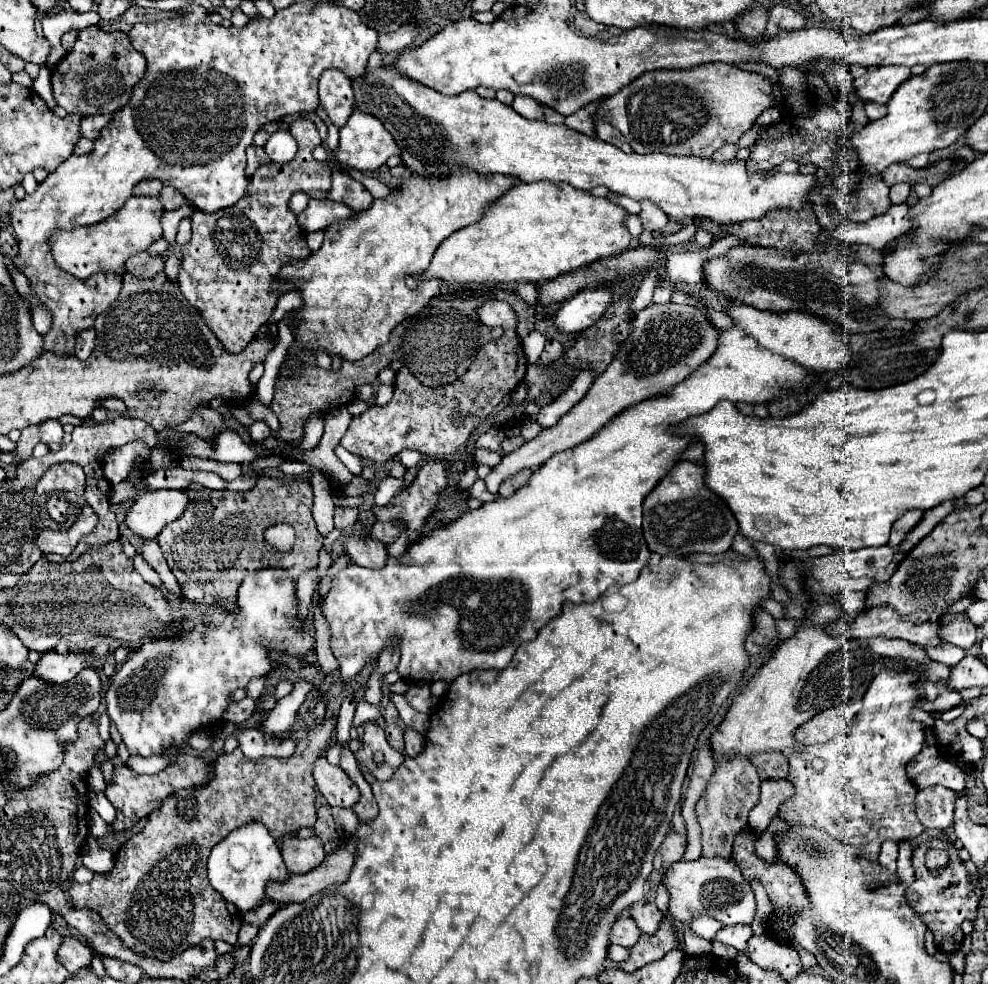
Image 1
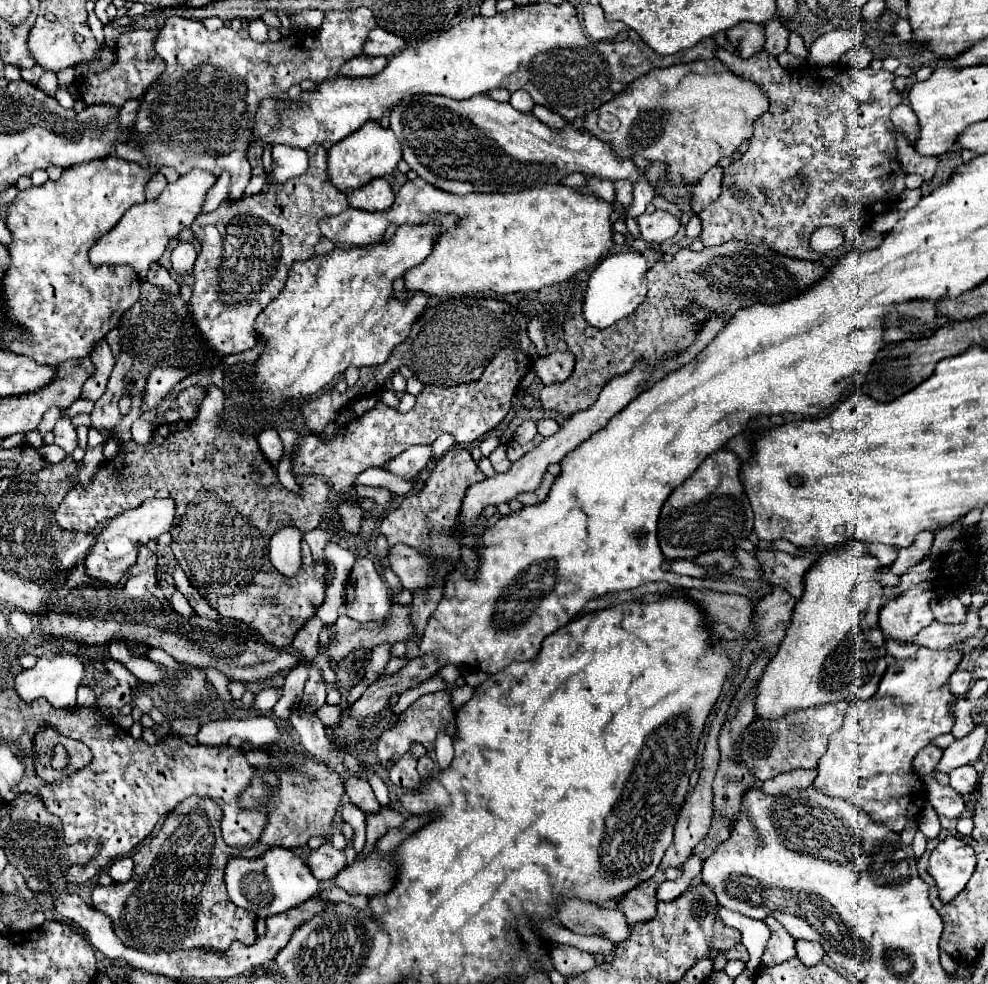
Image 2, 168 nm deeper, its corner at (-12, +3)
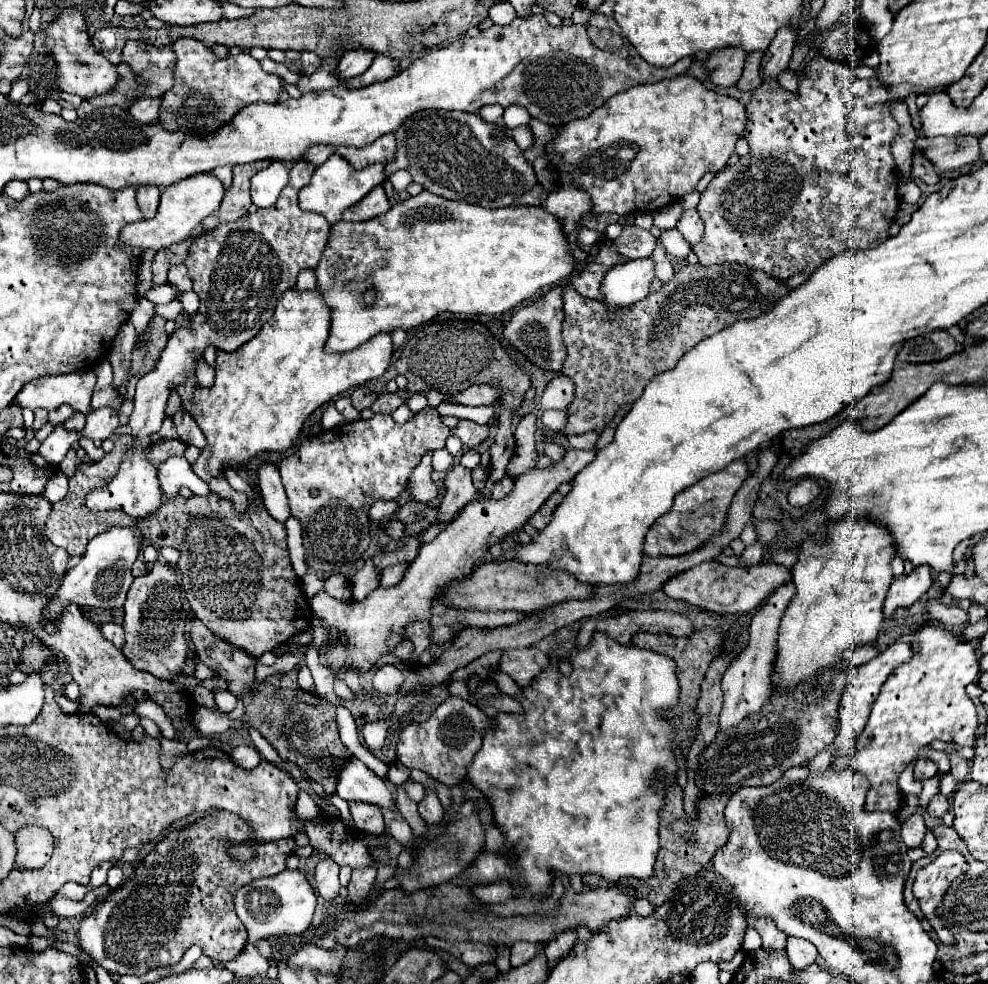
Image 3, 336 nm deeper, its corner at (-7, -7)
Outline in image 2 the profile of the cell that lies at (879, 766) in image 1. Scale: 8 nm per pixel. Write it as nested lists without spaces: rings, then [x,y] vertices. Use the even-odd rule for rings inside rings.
[[[948,648],[918,650],[918,654],[912,658],[894,660],[884,672],[884,678],[880,680],[876,694],[868,700],[858,700],[848,708],[842,728],[836,734],[832,734],[828,750],[818,762],[818,776],[814,780],[814,786],[818,790],[824,790],[824,794],[828,796],[850,800],[854,806],[868,812],[868,816],[874,822],[892,826],[892,830],[902,832],[904,824],[922,812],[926,800],[922,782],[912,772],[912,760],[916,752],[930,744],[934,736],[950,732],[954,726],[952,702],[956,696],[950,692],[948,678],[952,676],[952,672],[956,672],[962,656],[964,652],[960,648]]]

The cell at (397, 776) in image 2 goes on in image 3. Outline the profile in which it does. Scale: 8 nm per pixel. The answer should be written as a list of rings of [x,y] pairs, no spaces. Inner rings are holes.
[[[405,780],[405,782],[403,782],[403,790],[405,790],[407,796],[409,796],[411,800],[415,800],[415,802],[419,802],[419,800],[425,796],[423,786],[421,786],[419,782],[415,782],[415,780]]]

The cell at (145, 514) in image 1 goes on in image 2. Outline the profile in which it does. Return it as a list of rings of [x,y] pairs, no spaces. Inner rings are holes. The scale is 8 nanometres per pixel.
[[[150,498],[150,500],[142,502],[138,508],[126,510],[126,512],[114,516],[112,520],[108,520],[108,524],[96,536],[96,544],[84,558],[86,576],[92,580],[98,580],[106,588],[116,588],[122,582],[128,568],[132,568],[136,564],[138,548],[142,544],[148,544],[150,540],[156,540],[160,534],[168,532],[172,522],[174,522],[174,502],[158,500],[158,498]]]

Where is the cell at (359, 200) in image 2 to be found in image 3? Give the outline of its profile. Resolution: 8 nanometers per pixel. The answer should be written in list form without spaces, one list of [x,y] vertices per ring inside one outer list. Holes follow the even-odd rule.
[[[375,186],[359,204],[355,204],[343,212],[343,220],[347,220],[347,222],[371,220],[375,216],[385,214],[389,208],[391,208],[391,204],[383,192],[383,186]]]

